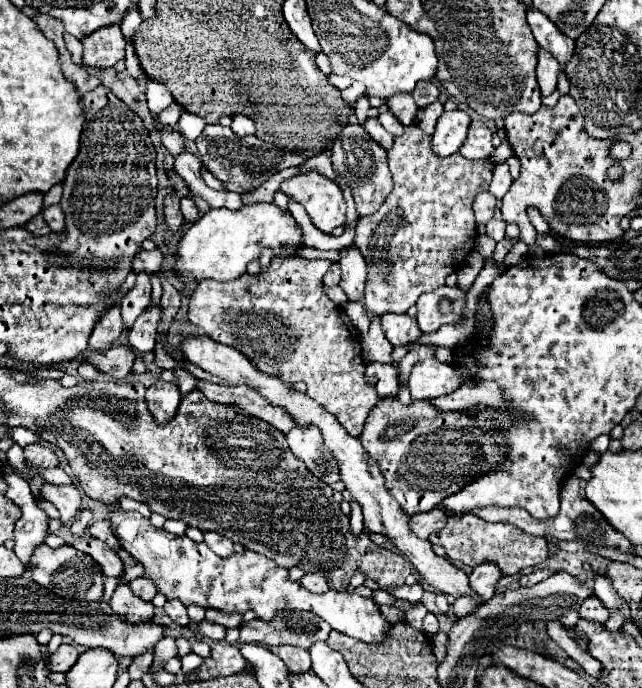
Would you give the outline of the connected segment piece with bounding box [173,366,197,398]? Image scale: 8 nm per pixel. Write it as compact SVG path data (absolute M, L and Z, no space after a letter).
M175 366L175 368L173 368L173 372L177 374L175 386L179 388L179 392L181 392L181 398L183 398L183 396L187 396L191 390L195 390L195 382L197 382L197 378L195 378L191 372L187 372L187 370L179 368L179 366Z

